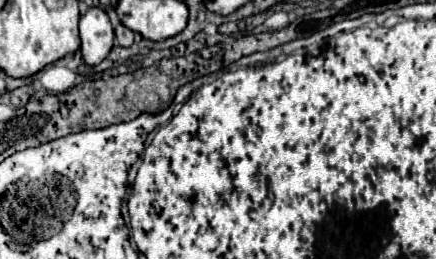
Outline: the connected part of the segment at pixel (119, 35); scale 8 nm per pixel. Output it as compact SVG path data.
M118 24L114 28L115 40L122 47L129 47L134 43L135 32L129 30L123 26L123 24Z

